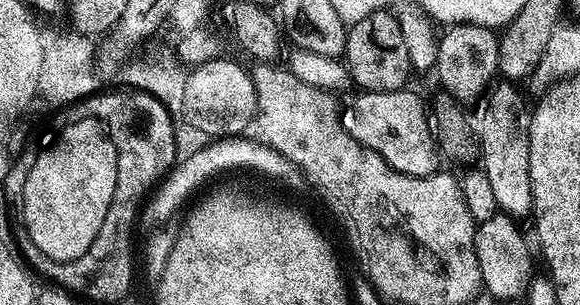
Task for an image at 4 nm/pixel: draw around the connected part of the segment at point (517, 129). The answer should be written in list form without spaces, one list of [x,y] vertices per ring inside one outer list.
[[[497,82],[472,105],[471,130],[481,139],[480,171],[491,182],[498,209],[506,216],[528,217],[533,210],[531,174],[529,173],[529,130],[517,113],[521,92],[514,83]]]

